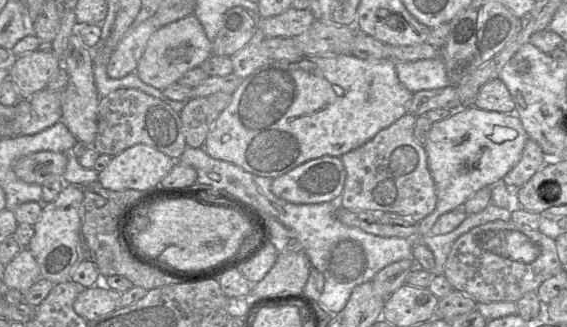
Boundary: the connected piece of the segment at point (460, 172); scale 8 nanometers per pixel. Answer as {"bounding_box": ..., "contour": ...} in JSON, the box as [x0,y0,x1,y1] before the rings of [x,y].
{"bounding_box":[417,106,528,238],"contour":[[[471,106],[432,123],[424,148],[428,168],[435,183],[437,204],[434,211],[419,222],[417,238],[430,234],[431,228],[442,214],[463,205],[480,189],[501,181],[520,160],[528,138],[515,109],[510,113],[500,113]]]}

